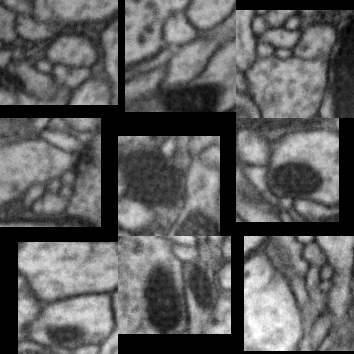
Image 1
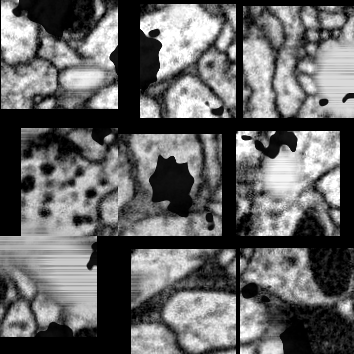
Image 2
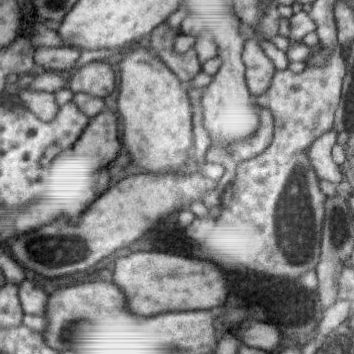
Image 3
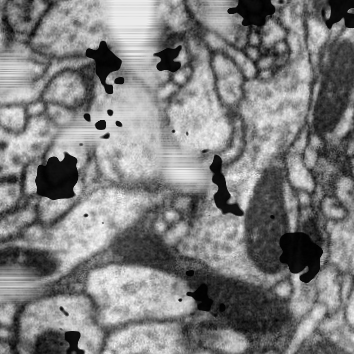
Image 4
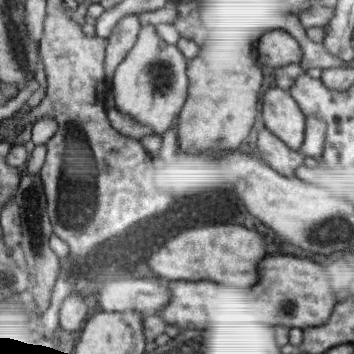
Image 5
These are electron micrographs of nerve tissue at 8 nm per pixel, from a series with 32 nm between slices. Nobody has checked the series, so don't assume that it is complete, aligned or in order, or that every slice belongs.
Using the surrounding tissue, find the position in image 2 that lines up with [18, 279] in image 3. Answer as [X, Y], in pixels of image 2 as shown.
[29, 292]

